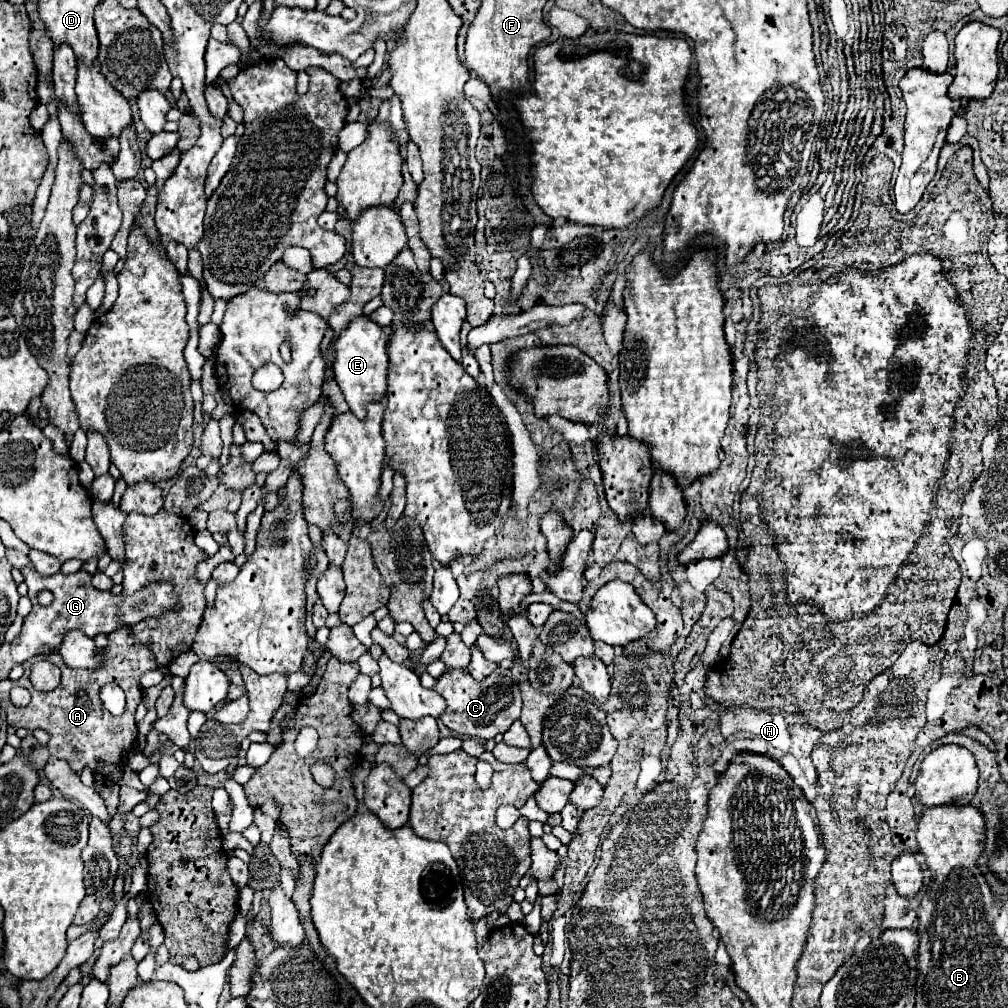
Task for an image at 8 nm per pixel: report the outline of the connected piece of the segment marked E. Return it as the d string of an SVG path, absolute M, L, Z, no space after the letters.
M367 316L355 318L339 336L335 342L335 380L351 408L351 412L359 418L365 420L367 414L367 404L379 402L385 392L387 392L387 334L383 328L375 322L371 322Z

